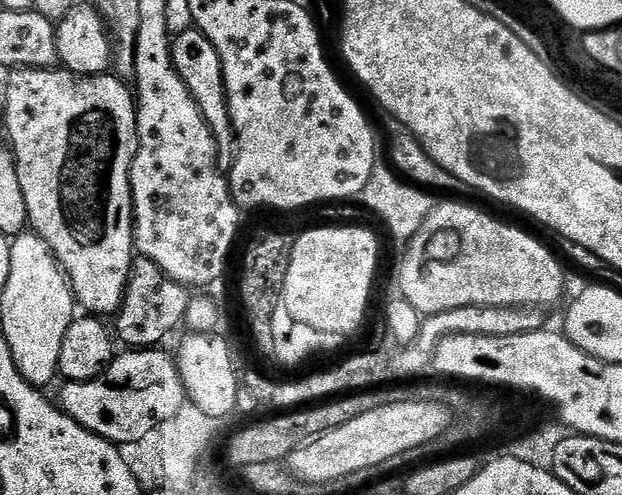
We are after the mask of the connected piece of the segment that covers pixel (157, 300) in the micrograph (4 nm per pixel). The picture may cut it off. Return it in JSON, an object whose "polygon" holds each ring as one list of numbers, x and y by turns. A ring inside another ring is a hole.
{"polygon":[[137,256,130,268,129,285,119,307,114,329,123,346,132,349,150,349,159,346,186,318,191,294,181,283,167,279,163,271,147,258]]}

